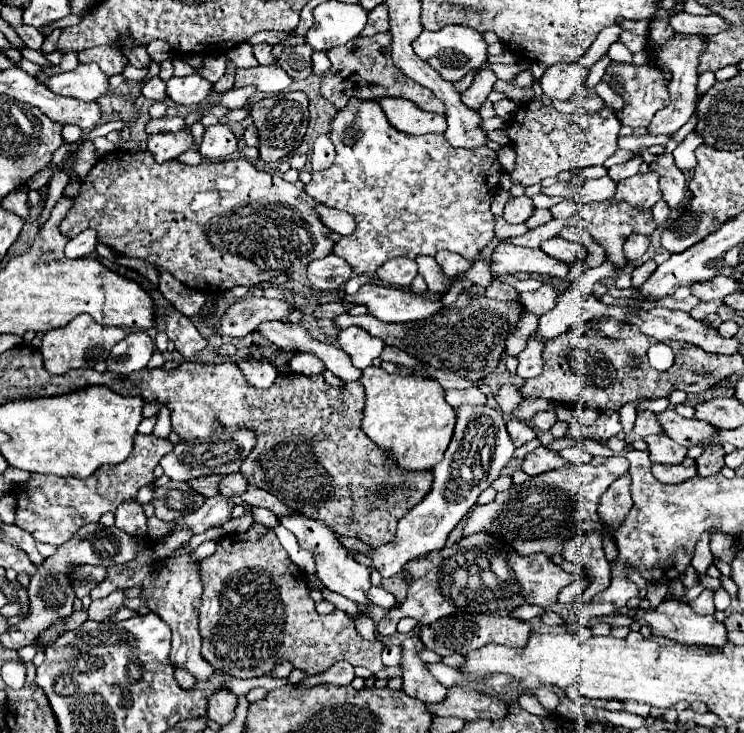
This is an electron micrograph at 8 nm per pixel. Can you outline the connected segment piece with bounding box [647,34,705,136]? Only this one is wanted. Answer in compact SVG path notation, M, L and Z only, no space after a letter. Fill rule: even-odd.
M677 34L665 46L661 46L659 62L665 64L673 74L673 80L669 84L671 102L669 102L667 108L663 108L661 112L657 112L653 116L653 122L647 128L649 134L653 134L653 136L657 136L657 134L671 136L673 132L677 132L691 118L691 114L695 110L695 102L697 102L697 92L695 92L697 78L699 78L697 64L699 64L699 56L701 56L703 50L705 50L705 36L685 36L685 34Z

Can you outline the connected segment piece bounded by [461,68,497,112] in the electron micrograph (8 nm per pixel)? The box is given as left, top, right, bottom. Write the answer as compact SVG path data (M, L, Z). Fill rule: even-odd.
M485 68L485 70L481 70L481 72L475 76L475 82L473 82L473 86L471 86L467 92L463 92L463 94L461 94L461 100L463 100L463 104L465 104L467 108L471 108L471 110L479 112L481 104L487 100L489 92L493 90L493 84L495 84L495 80L497 80L495 72L487 70L487 68Z

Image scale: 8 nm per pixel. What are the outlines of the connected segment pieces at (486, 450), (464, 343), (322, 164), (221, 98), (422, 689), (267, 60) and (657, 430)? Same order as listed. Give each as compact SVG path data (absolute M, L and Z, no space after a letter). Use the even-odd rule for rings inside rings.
M463 404L455 408L455 414L457 424L453 440L445 450L445 458L431 470L431 492L415 508L411 508L409 514L401 518L395 540L391 544L373 548L373 552L369 554L373 558L375 570L379 570L383 578L395 576L413 558L445 548L451 530L461 522L461 518L465 518L465 514L477 502L479 494L489 488L495 478L499 478L501 470L513 456L515 446L505 430L501 410L487 404Z
M473 286L463 292L455 304L451 304L445 312L437 314L431 320L411 322L411 324L387 324L375 320L375 316L351 316L341 314L333 320L333 324L343 330L349 326L359 326L371 336L381 338L387 346L397 346L403 352L411 354L423 366L433 366L439 370L455 372L467 380L483 380L491 374L505 350L505 338L515 330L517 320L521 318L523 306L519 302L497 302L485 296L485 288Z
M325 134L325 136L319 136L313 144L313 152L311 152L311 166L315 172L319 170L325 170L333 164L335 160L335 146L331 142L331 138Z
M243 86L237 90L229 90L225 94L219 94L217 102L227 108L243 108L247 104L247 100L253 98L255 94L259 94L259 90L255 86Z
M407 636L401 642L401 672L403 672L403 692L415 696L425 704L435 704L445 698L447 688L439 684L433 674L425 668L425 662L419 658L423 650L423 642L419 636Z
M257 44L257 46L253 46L253 52L259 64L271 64L275 60L271 50L272 45L270 44Z
M639 410L637 412L637 420L633 424L633 432L641 438L649 436L649 434L661 434L661 426L655 420L655 414L651 410Z

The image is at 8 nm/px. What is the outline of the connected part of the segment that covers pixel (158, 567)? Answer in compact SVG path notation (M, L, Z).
M149 540L139 544L139 552L135 560L129 564L119 564L107 568L105 580L91 590L91 598L103 598L119 588L141 586L141 598L163 622L171 626L173 642L171 642L171 662L179 668L187 668L197 680L207 680L215 674L215 668L203 660L201 656L201 636L199 636L199 604L201 604L201 576L199 576L199 560L191 552L173 552L159 562L149 564Z

